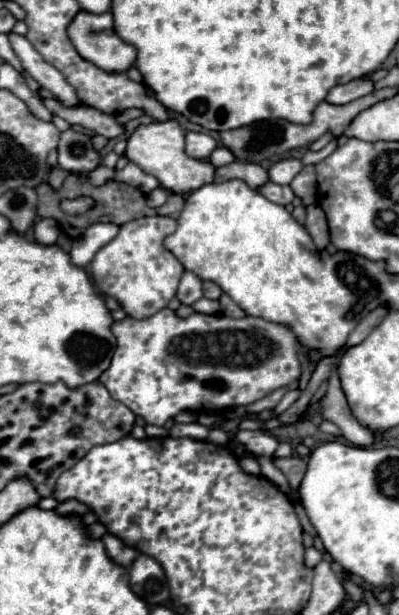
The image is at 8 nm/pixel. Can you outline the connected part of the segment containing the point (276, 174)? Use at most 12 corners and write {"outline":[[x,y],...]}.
{"outline":[[297,158],[279,160],[269,168],[269,180],[289,184],[301,172]]}

